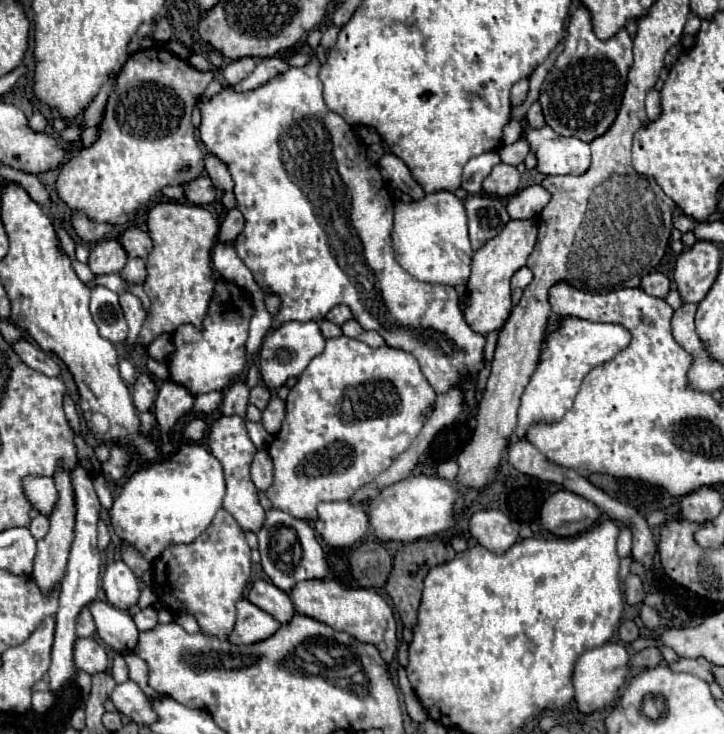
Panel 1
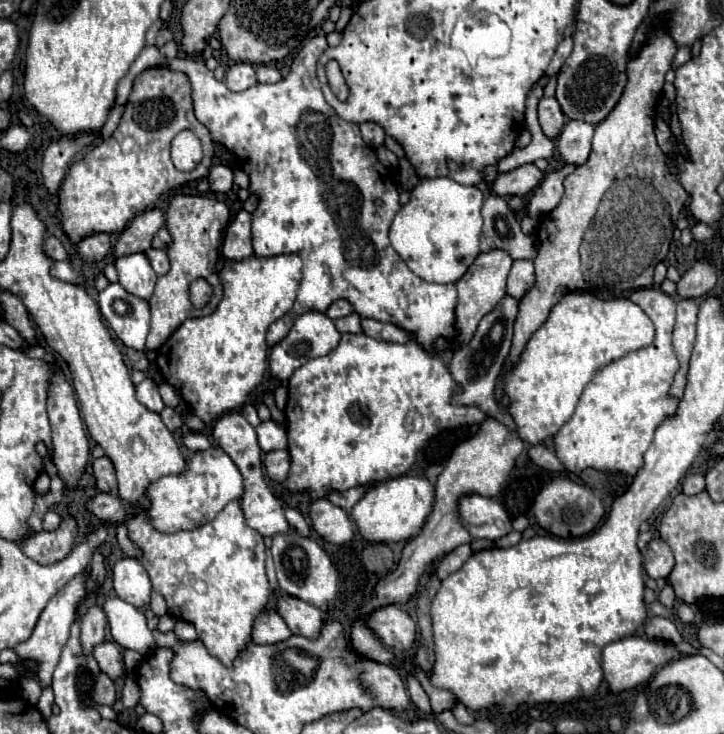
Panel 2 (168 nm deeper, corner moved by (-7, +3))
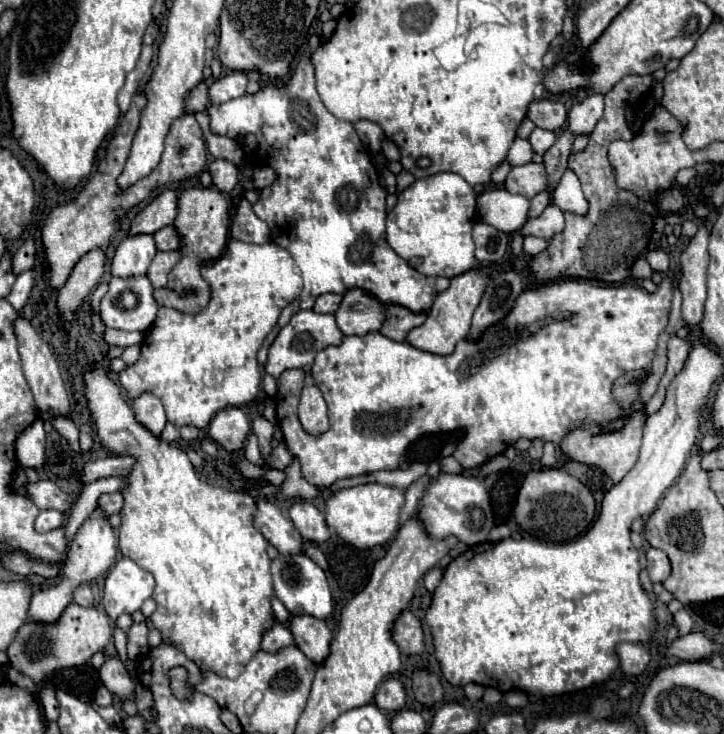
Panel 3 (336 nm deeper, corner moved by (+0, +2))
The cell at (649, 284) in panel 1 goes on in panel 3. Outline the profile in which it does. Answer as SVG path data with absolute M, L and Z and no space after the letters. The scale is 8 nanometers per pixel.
M639 256L639 258L633 262L633 266L631 266L629 272L631 272L633 278L649 278L649 276L653 274L651 266L647 264L647 260L645 260L643 256Z

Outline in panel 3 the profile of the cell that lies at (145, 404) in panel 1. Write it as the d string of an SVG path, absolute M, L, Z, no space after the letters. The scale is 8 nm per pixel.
M143 394L133 402L133 412L139 424L143 424L151 434L161 436L161 430L167 424L165 418L165 408L161 404L161 400L153 394Z

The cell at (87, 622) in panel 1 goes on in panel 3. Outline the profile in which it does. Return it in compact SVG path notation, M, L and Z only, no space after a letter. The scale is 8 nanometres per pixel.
M69 604L61 618L53 624L45 622L25 622L17 638L7 648L9 664L21 672L23 676L31 678L35 684L45 684L49 678L55 676L55 672L69 670L73 666L83 666L91 660L91 656L107 646L111 640L113 628L111 618L105 612L99 612L97 608L83 608L79 604Z

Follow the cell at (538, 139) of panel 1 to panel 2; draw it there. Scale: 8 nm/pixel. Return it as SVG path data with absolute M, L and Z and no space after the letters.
M568 121L556 141L556 151L566 165L582 167L592 149L594 127L584 121Z

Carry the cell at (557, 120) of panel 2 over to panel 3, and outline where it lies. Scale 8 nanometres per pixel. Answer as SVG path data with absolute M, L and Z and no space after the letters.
M533 100L527 116L535 122L535 126L553 132L561 130L567 122L567 110L557 100Z

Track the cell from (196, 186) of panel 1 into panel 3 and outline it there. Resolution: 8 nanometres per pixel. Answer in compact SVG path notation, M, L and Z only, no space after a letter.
M215 160L209 172L221 192L231 192L239 184L239 168L229 160Z

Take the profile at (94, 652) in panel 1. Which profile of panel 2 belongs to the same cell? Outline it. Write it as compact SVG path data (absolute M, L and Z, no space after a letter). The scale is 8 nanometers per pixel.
M104 641L104 643L96 645L94 651L92 651L92 655L98 661L102 673L106 673L110 679L116 679L116 677L122 675L122 669L124 669L122 653L120 653L120 649L114 643Z

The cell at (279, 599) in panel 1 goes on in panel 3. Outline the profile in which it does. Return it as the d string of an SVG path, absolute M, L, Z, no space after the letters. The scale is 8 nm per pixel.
M293 616L289 622L289 628L295 638L295 646L301 648L301 652L313 660L315 666L321 666L325 662L325 656L329 656L329 644L331 644L331 632L323 620L317 620L313 616Z

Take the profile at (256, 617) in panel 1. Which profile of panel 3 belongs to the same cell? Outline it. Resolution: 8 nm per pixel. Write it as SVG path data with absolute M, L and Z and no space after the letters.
M277 622L269 632L263 634L261 648L265 652L279 652L281 648L287 648L289 644L295 644L293 642L293 634L287 630L287 626L283 626L283 624Z

